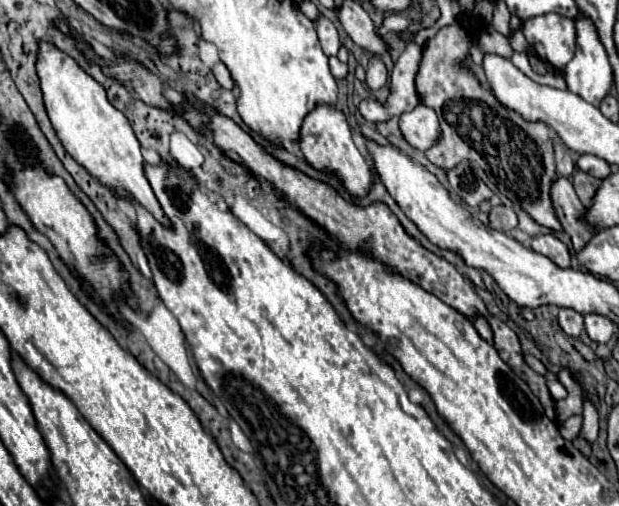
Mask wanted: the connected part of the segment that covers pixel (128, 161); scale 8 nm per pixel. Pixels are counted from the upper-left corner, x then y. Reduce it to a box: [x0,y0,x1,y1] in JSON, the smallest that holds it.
[37,44,171,226]

